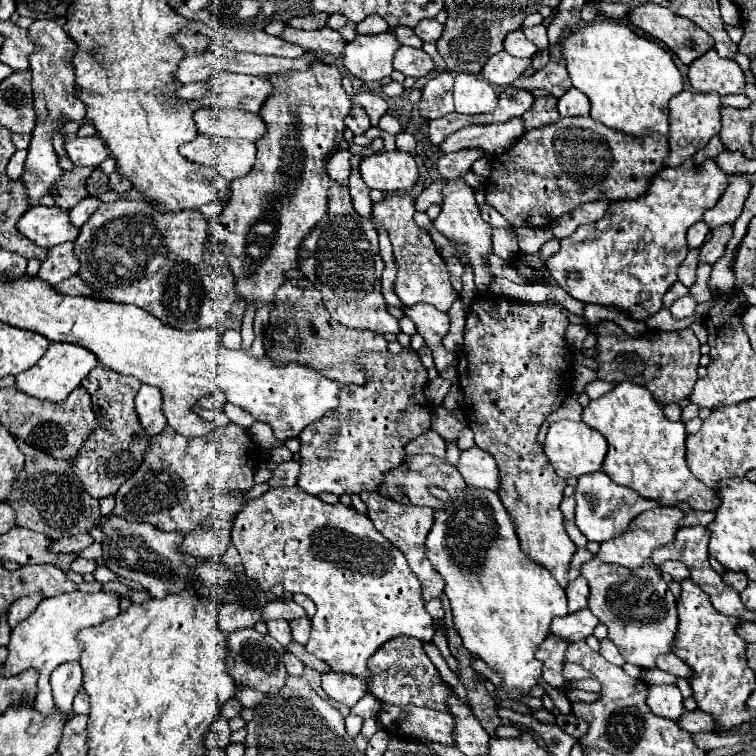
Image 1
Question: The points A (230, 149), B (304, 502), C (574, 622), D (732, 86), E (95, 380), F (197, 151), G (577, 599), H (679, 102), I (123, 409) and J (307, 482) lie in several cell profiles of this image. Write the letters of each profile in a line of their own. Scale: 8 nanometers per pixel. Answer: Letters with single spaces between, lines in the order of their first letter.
A F
B
C
D
E I
G
H
J

